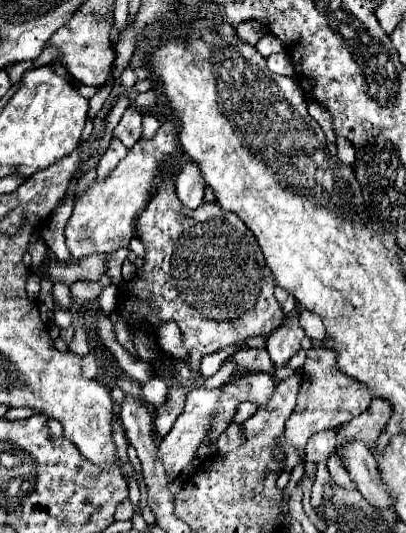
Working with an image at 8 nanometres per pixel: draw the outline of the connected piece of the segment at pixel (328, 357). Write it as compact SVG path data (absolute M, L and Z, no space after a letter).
M311 348L307 350L307 360L303 364L303 382L297 394L297 406L287 420L285 426L285 438L291 442L295 450L301 452L301 464L305 466L305 444L311 434L327 430L327 428L339 428L351 418L365 412L365 408L371 404L371 396L365 384L359 384L357 380L345 376L335 366L335 352L329 348Z

